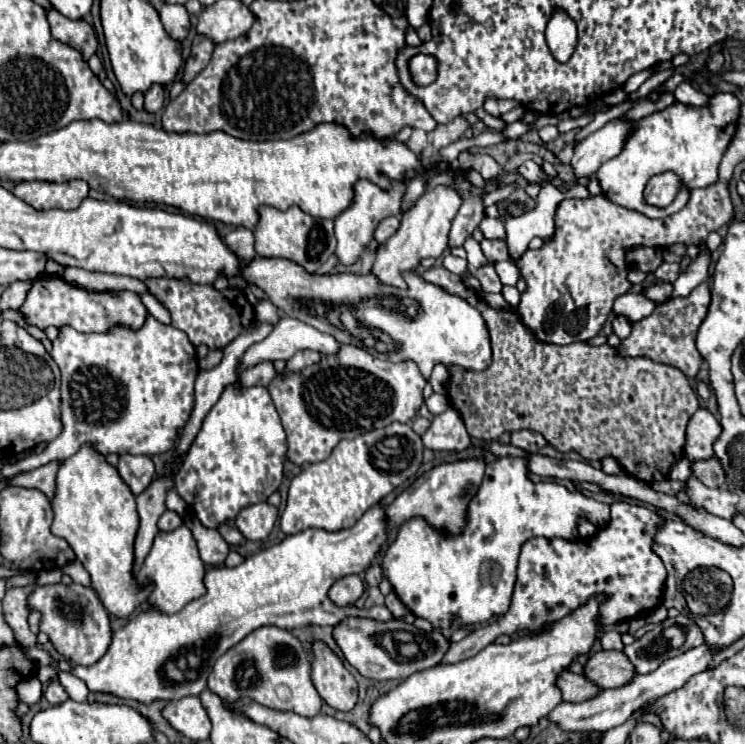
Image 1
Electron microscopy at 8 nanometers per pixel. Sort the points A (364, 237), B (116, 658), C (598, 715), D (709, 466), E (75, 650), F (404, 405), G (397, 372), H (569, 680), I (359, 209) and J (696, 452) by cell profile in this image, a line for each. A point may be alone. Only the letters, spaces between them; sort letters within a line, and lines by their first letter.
A I
B
C
D
E
F G
H
J

